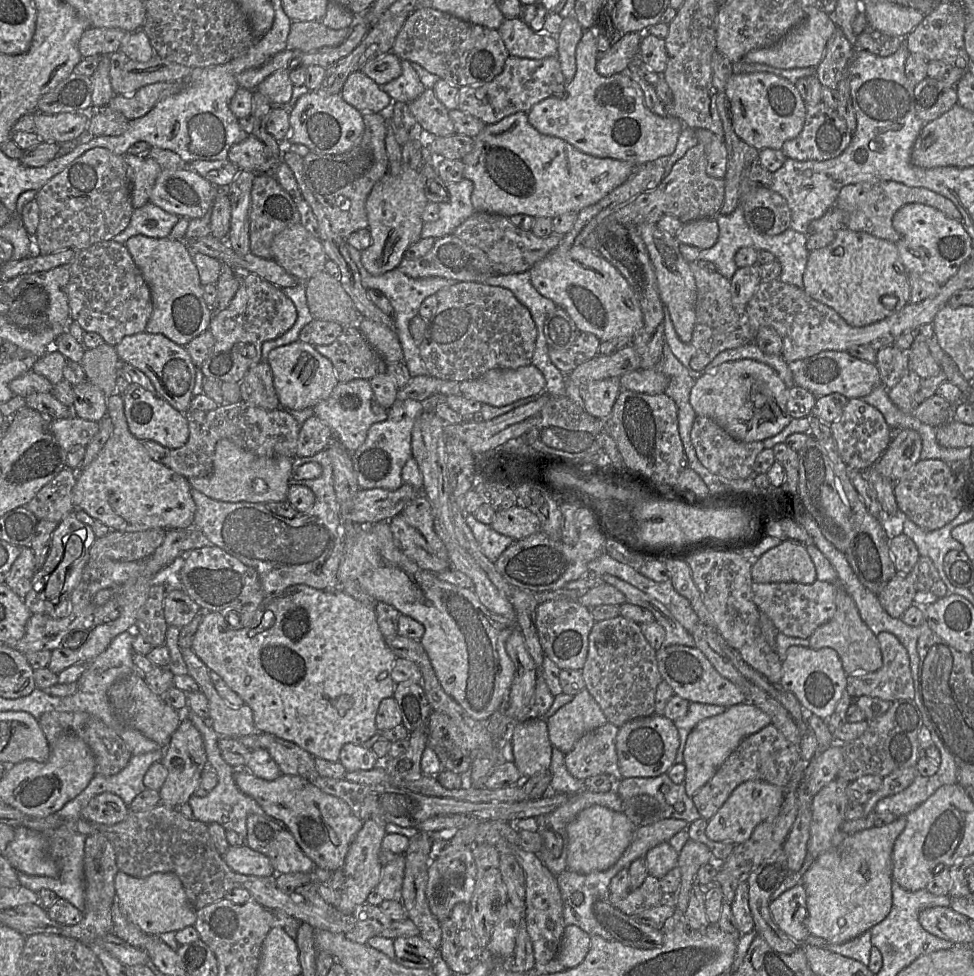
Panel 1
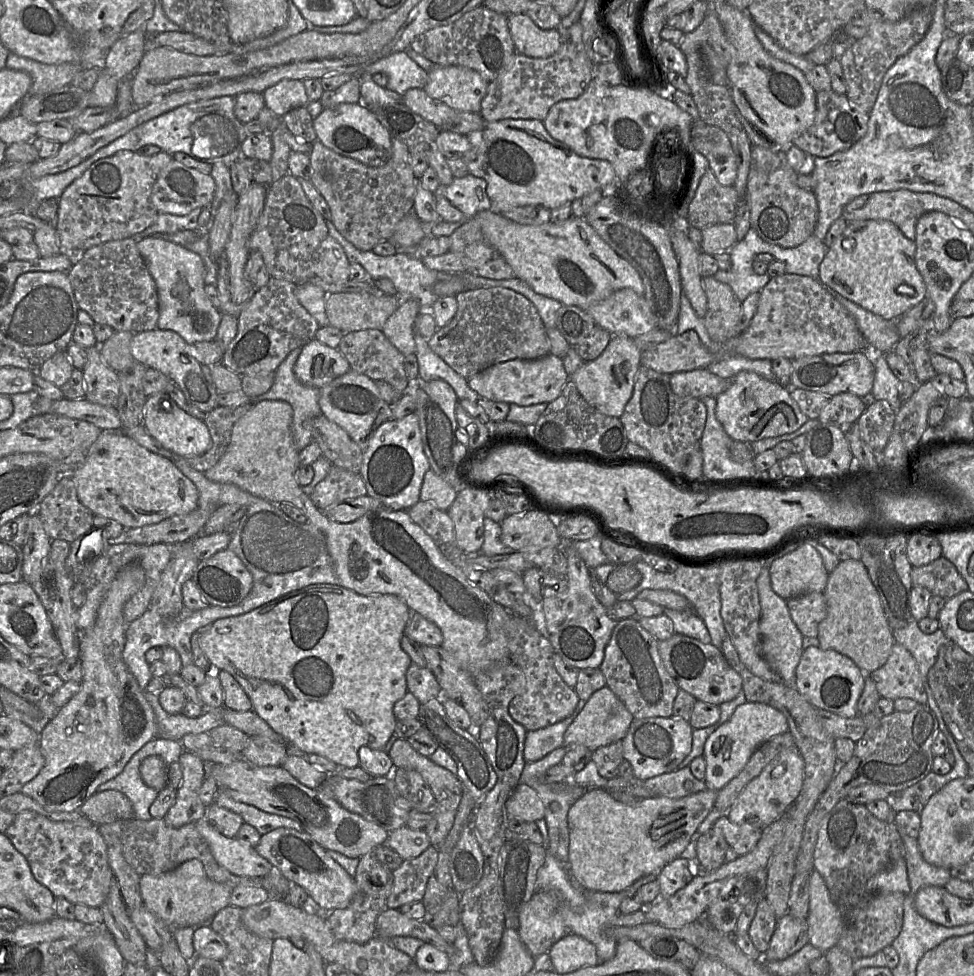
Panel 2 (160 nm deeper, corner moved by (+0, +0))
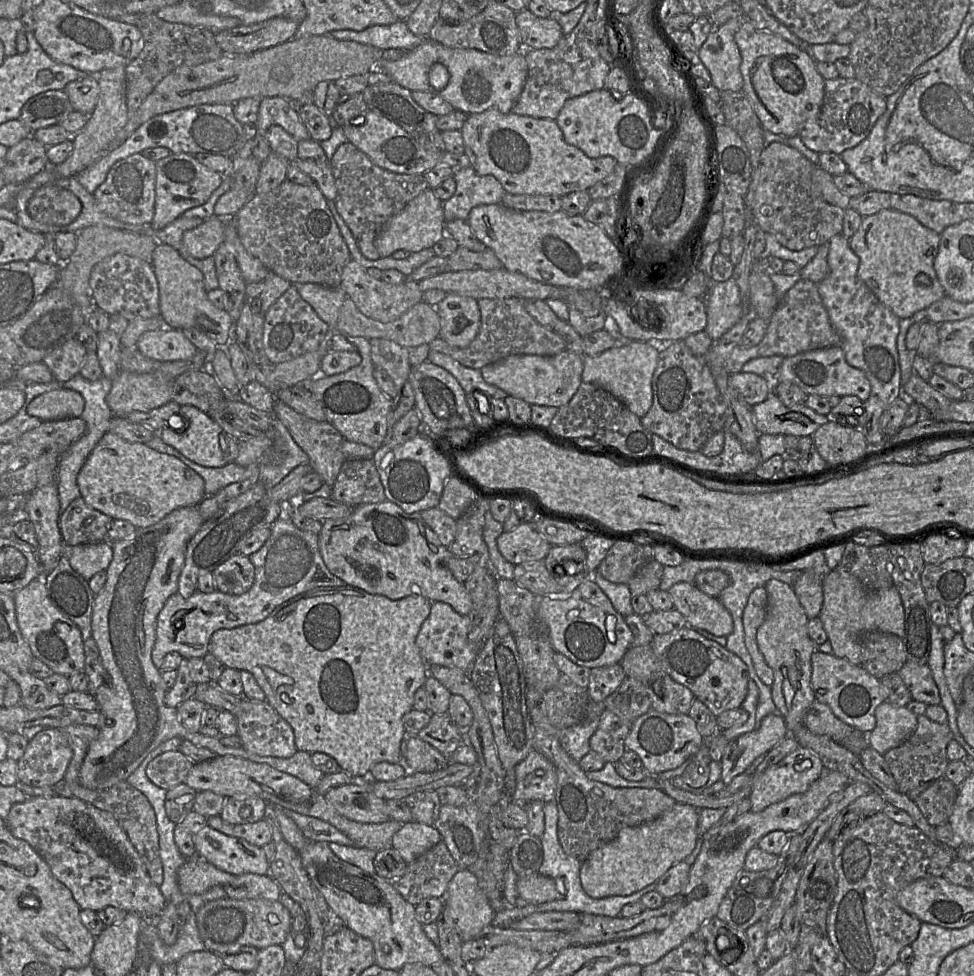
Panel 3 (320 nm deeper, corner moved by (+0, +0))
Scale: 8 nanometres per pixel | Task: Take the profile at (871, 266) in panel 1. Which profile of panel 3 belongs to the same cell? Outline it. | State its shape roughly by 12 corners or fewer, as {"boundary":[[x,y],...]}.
{"boundary":[[884,209],[849,246],[858,278],[898,318],[945,296],[939,233]]}

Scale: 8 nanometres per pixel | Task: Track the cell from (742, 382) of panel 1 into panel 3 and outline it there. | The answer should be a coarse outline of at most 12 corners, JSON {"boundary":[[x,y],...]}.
{"boundary":[[773,391],[753,405],[760,434],[812,436],[829,422]]}

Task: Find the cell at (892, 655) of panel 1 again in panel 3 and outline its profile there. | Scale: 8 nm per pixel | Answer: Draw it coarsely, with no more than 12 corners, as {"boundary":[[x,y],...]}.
{"boundary":[[907,661],[898,671],[912,700],[940,705],[928,665]]}

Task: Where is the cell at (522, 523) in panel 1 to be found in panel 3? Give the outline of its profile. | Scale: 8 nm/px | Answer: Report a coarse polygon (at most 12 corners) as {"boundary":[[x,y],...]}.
{"boundary":[[534,520],[497,539],[513,565],[544,560],[552,545]]}

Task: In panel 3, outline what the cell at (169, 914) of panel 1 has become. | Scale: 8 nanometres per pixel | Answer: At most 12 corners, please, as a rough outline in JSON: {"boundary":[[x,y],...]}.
{"boundary":[[202,858],[177,870],[185,896],[198,895],[236,878]]}

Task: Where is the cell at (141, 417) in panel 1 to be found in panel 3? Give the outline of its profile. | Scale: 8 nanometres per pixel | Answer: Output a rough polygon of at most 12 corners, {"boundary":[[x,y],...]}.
{"boundary":[[184,404],[166,444],[204,467],[234,462],[239,441],[207,413]]}

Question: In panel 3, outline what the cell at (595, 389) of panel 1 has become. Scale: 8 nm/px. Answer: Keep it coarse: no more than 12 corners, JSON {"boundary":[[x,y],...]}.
{"boundary":[[619,342],[582,356],[582,381],[638,417],[653,404],[659,350]]}

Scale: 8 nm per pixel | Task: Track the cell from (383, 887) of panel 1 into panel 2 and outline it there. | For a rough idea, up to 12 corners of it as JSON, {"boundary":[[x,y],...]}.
{"boundary":[[430,846],[392,871],[390,909],[422,901],[439,849]]}

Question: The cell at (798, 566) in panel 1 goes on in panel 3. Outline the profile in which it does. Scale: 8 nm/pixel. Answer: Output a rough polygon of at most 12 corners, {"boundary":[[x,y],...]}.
{"boundary":[[823,569],[802,572],[792,586],[809,619],[823,605]]}

